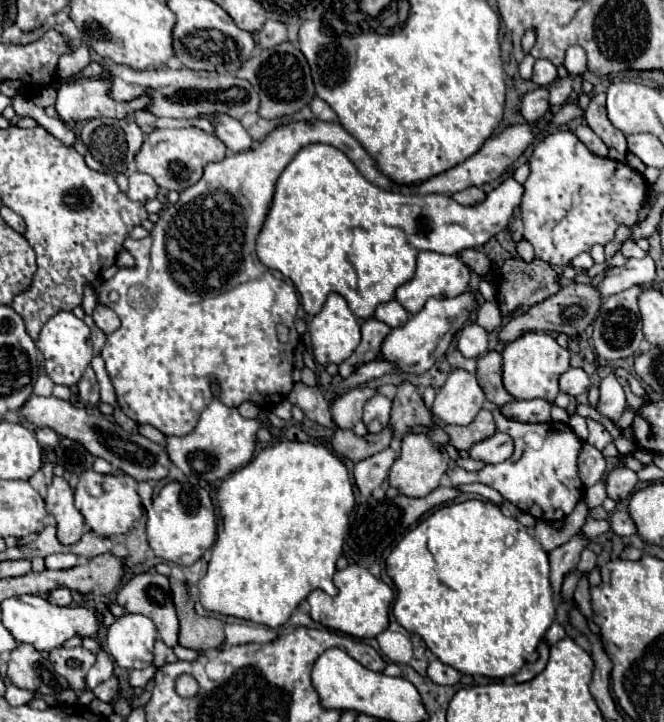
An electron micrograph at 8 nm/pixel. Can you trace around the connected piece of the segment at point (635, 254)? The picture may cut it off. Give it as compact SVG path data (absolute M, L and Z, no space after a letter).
M626 240L626 242L622 244L620 252L622 252L622 256L626 256L626 258L644 258L644 256L646 256L646 252L640 250L640 248L636 246L636 242L632 242L632 240Z

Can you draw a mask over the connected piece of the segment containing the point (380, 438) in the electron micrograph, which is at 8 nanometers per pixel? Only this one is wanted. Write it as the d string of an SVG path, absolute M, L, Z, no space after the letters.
M388 426L378 434L366 434L366 436L356 436L352 430L336 430L330 444L336 454L350 458L352 462L364 460L384 448L390 446L394 438L394 430Z

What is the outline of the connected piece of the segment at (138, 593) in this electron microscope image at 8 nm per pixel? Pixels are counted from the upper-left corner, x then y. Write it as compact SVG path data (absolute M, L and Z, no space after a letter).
M152 572L136 574L122 584L116 602L124 606L126 612L136 612L152 618L160 640L164 640L170 648L178 644L178 618L172 604L168 576Z

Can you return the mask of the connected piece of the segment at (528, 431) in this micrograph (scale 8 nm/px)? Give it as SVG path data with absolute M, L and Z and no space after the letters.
M500 406L494 408L496 428L508 434L514 440L512 458L502 464L488 464L472 476L456 476L456 468L448 472L448 478L454 486L480 482L502 494L504 500L510 500L522 512L532 514L544 522L558 522L572 514L574 506L582 498L584 484L578 478L578 454L582 448L582 440L574 434L568 424L562 422L546 422L546 424L526 424L508 418Z

